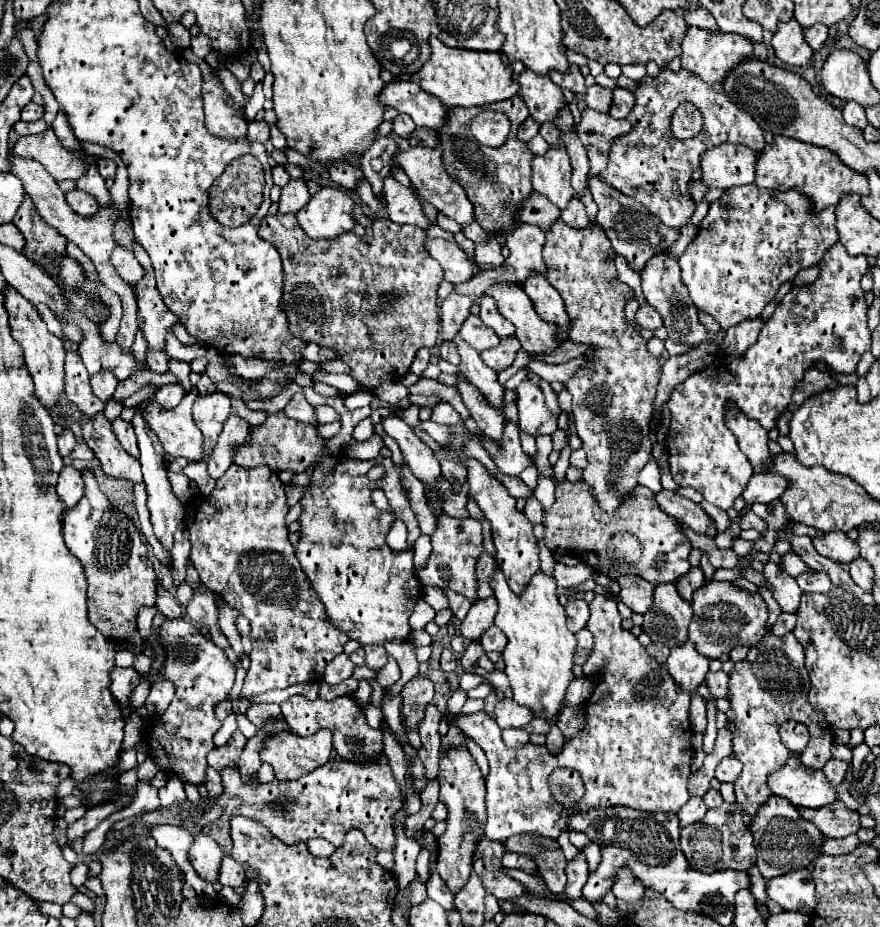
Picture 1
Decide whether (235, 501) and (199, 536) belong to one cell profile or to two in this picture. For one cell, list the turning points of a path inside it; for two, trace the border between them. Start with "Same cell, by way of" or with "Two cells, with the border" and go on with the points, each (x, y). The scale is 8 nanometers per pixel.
Same cell, by way of (215, 527)

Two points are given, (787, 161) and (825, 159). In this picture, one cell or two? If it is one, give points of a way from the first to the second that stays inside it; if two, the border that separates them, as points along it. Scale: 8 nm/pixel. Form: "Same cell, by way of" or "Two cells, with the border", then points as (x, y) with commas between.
Same cell, by way of (801, 170), (817, 159)

